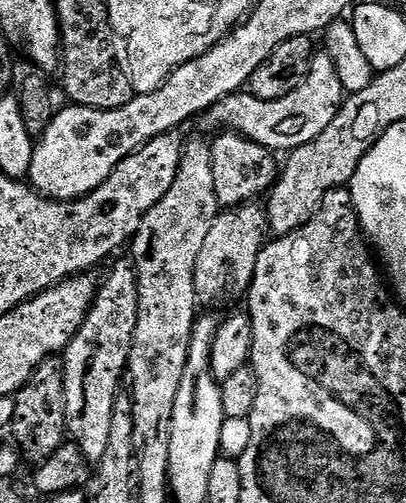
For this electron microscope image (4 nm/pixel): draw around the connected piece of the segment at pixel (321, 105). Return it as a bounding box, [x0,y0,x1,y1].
[199,51,343,155]

